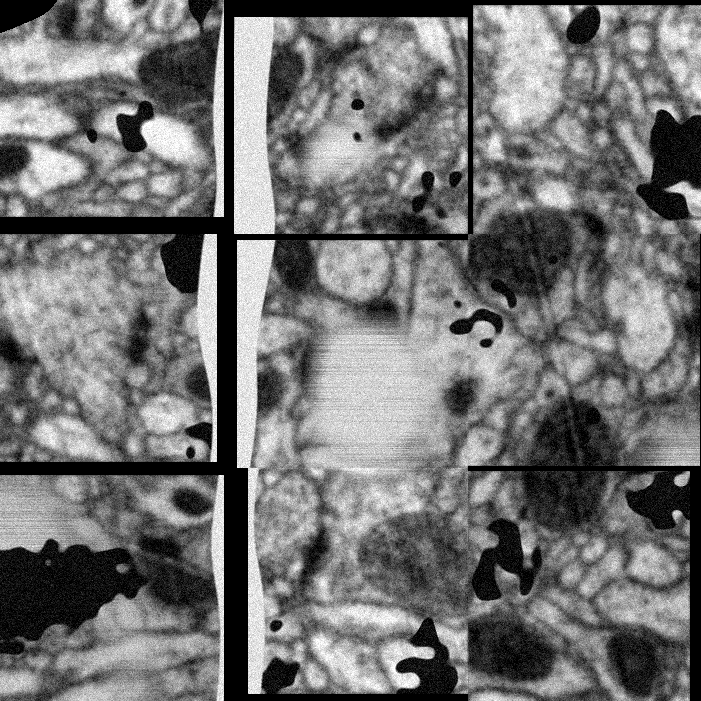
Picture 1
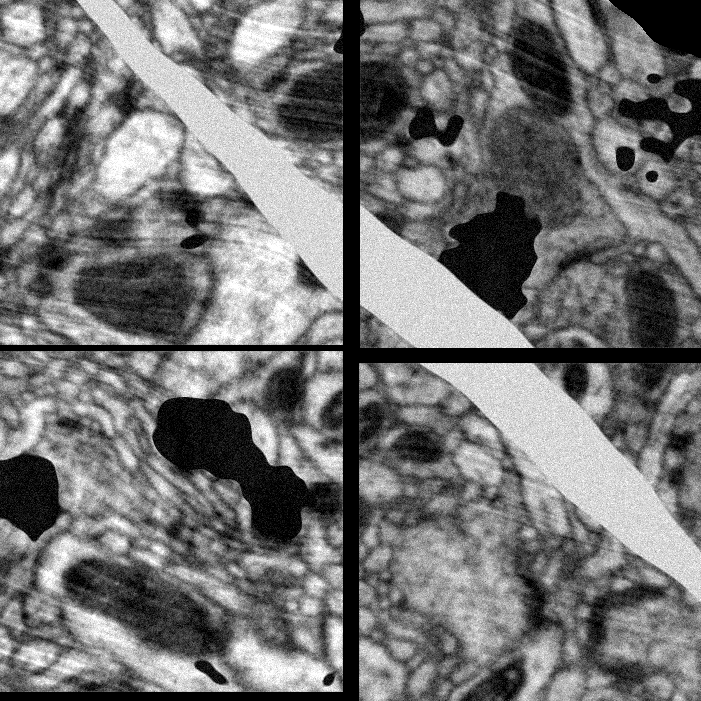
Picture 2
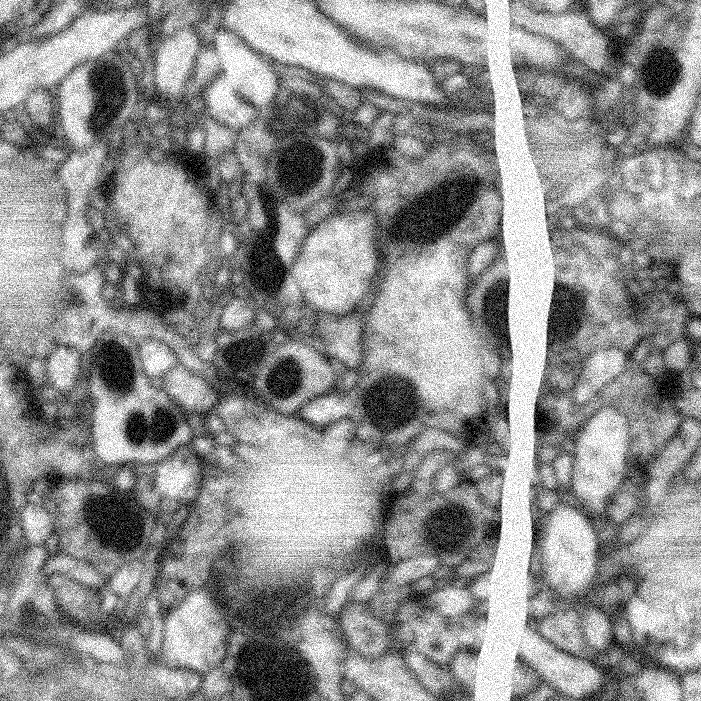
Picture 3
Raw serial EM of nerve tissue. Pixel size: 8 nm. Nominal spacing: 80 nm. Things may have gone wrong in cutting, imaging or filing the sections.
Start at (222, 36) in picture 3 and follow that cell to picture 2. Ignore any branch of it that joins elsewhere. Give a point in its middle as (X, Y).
(379, 683)

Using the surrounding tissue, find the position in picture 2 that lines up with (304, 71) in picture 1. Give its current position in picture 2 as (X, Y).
(90, 556)

